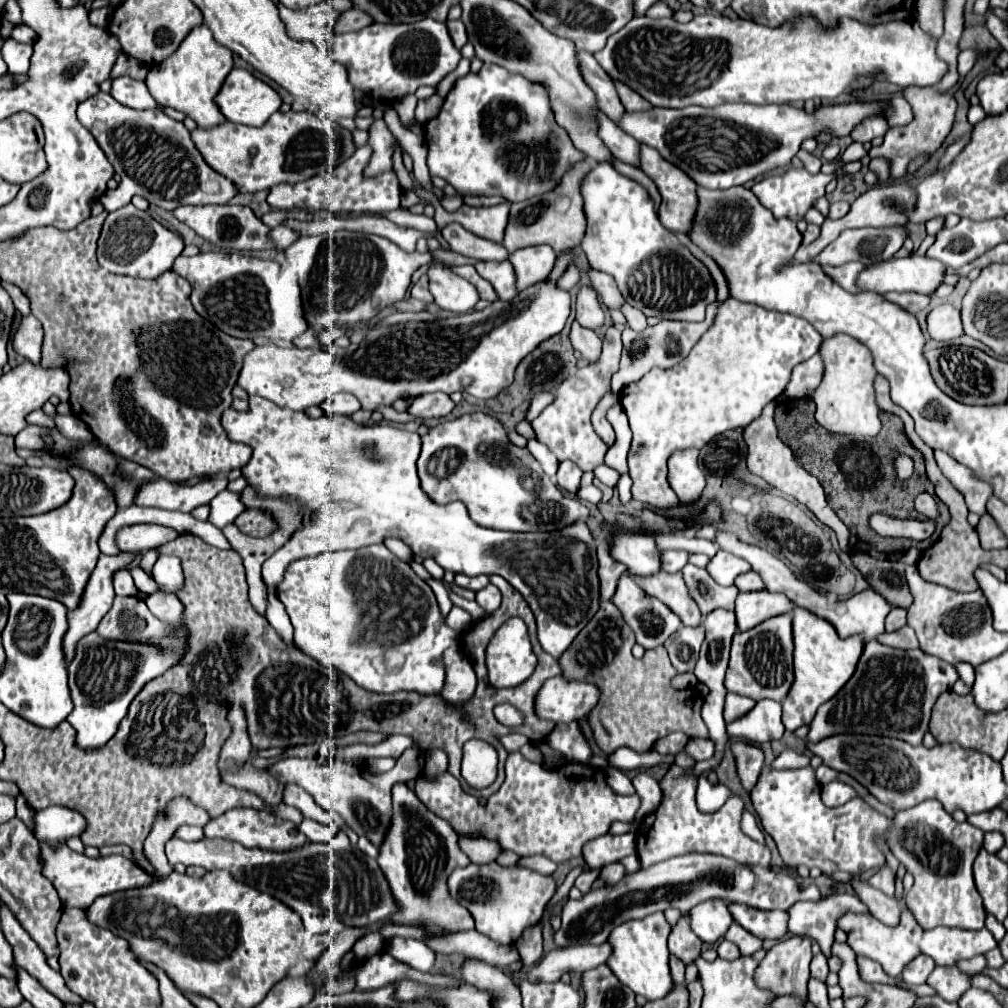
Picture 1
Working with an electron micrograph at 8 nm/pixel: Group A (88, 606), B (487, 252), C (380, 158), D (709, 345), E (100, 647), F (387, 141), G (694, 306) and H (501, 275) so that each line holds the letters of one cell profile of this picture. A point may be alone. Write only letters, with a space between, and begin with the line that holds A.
A
B
C F
D
E
G
H

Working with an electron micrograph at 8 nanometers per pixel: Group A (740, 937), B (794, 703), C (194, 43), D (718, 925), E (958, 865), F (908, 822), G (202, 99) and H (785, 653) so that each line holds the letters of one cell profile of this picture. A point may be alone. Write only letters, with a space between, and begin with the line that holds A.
A
B
C G
D
E F
H

